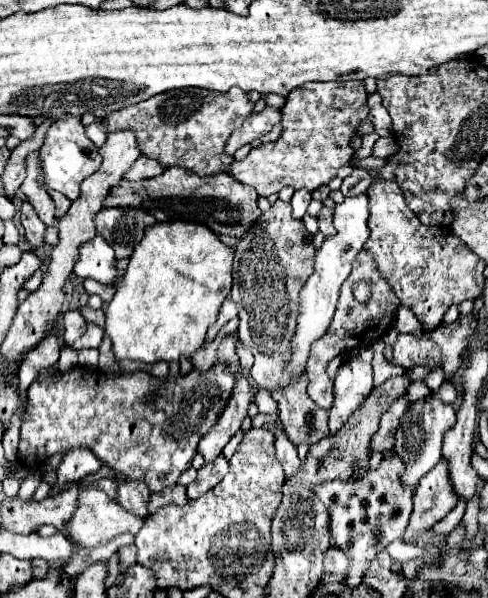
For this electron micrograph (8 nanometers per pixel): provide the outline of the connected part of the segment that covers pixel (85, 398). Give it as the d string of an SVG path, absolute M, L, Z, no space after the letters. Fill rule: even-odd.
M75 366L69 372L55 372L53 376L35 380L27 390L27 410L21 424L19 442L19 462L25 468L39 468L49 456L57 452L85 446L93 450L103 464L111 466L119 474L119 478L143 480L153 492L159 492L165 486L173 486L181 472L191 466L199 438L207 434L215 424L217 414L223 410L227 398L231 396L233 384L233 376L219 366L213 366L205 374L193 370L187 376L177 376L175 382L167 380L165 384L159 384L155 376L149 376L143 370L123 376L107 376L101 370L81 366ZM155 386L159 388L157 400L153 404L145 404L145 398L155 390Z

